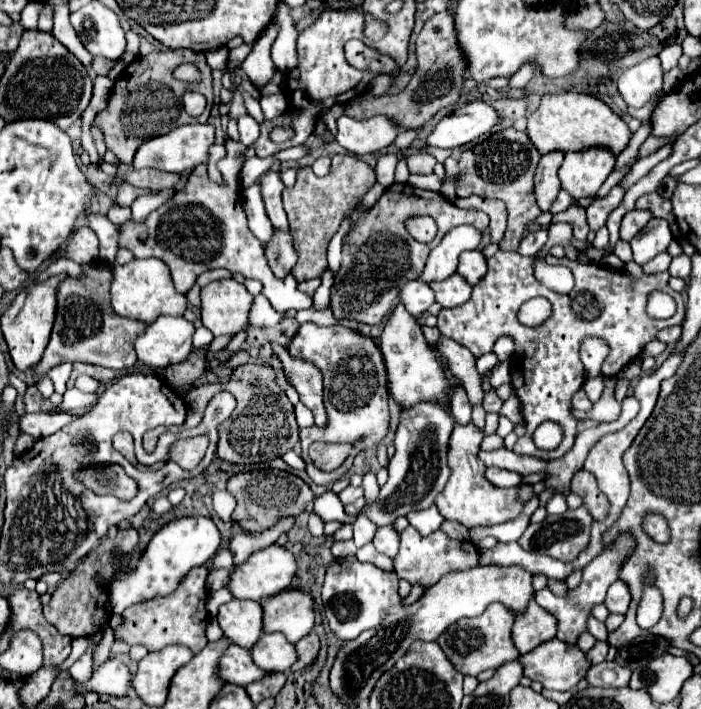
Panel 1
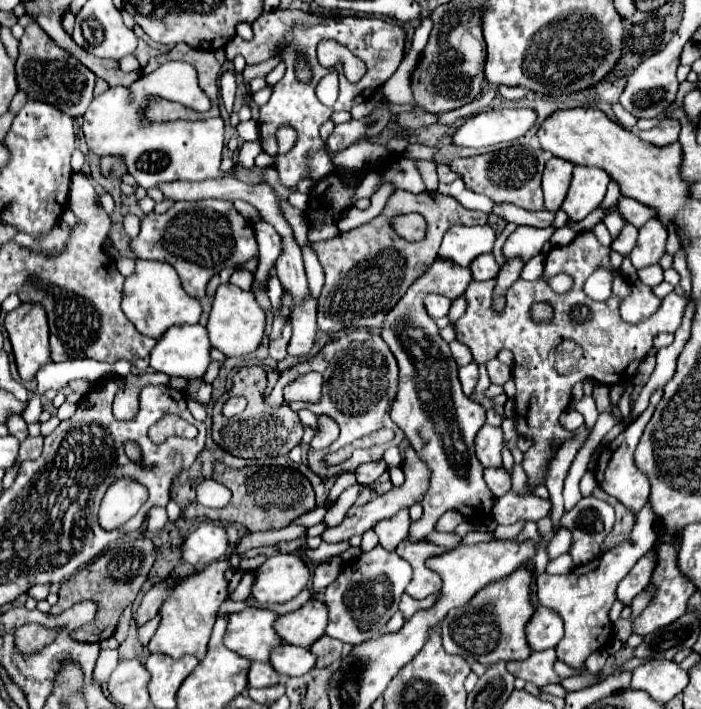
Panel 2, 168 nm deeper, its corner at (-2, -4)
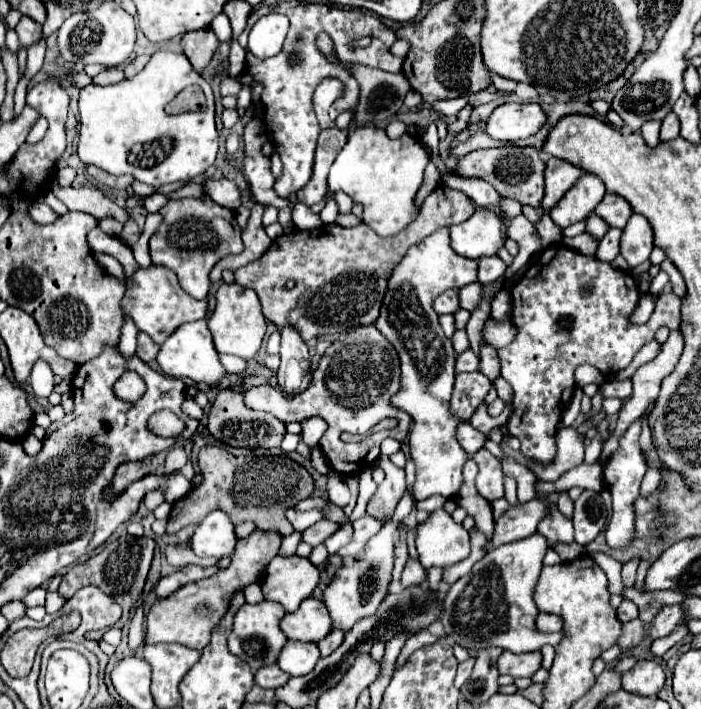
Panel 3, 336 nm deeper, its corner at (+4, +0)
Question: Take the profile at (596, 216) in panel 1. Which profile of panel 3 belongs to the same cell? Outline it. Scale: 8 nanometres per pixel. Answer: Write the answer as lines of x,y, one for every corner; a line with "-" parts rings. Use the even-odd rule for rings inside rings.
561,244
549,246
511,288
511,300
513,300
511,320
517,326
517,338
509,346
499,348
497,356
501,360
501,376
513,386
513,414
507,428
511,436
517,436
521,440
519,452
525,458
539,460
543,464
553,460
553,454
557,450
555,448
557,424
571,402
575,390
577,366
591,364
599,368
605,376
615,376
619,370
631,364
633,356
641,350
643,344
655,338
657,328
665,324
671,330
675,330
679,326
681,300
673,294
661,294
661,300
657,302
657,314
653,314
647,324
631,324
629,316
637,306
637,296
639,296
637,282
629,272
613,270
611,264
601,262
593,256
583,256
-
585,288
589,288
587,296
583,296
-
563,316
569,316
573,320
573,328
569,332
561,330
559,326
559,320

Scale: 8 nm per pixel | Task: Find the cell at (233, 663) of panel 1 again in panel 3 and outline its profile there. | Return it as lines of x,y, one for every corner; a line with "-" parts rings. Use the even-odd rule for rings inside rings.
263,666
261,670
255,672
255,684
259,684
261,688
279,688
283,686
291,676
285,674
279,666

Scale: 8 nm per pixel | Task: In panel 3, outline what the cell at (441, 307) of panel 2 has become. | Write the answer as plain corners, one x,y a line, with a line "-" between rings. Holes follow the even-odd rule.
447,290
443,292
439,298
435,298
433,302
437,314
455,314
461,306
459,306
459,290

